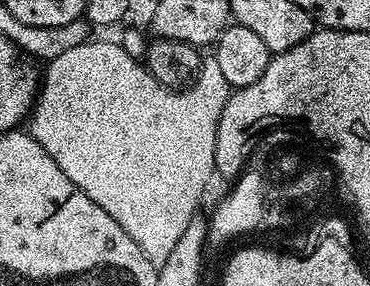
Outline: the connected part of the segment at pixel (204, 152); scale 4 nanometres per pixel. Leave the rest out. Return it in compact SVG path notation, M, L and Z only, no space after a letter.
M96 39L67 49L66 52L60 53L60 57L51 59L45 64L46 76L44 74L41 76L34 106L28 116L28 124L30 123L28 133L42 146L44 153L48 153L48 157L52 157L56 165L60 165L60 173L64 173L64 177L68 177L68 181L72 181L72 185L79 187L85 195L92 197L92 201L96 201L96 205L100 205L100 209L104 209L104 213L108 213L108 217L112 217L112 221L116 221L116 225L120 225L120 229L124 229L124 233L128 233L128 237L132 237L132 241L140 245L140 253L144 253L144 257L148 257L148 261L152 261L152 265L157 269L164 265L164 261L168 261L173 246L180 239L180 233L184 233L188 221L196 217L197 211L194 210L197 209L198 202L201 201L202 194L210 183L210 178L215 178L216 129L220 125L220 113L224 113L224 105L230 99L232 88L224 79L223 71L216 61L212 57L206 57L202 60L202 69L198 73L198 78L189 87L181 91L173 91L160 85L160 81L152 77L145 62L138 62L128 57L118 41L105 43L102 39Z

